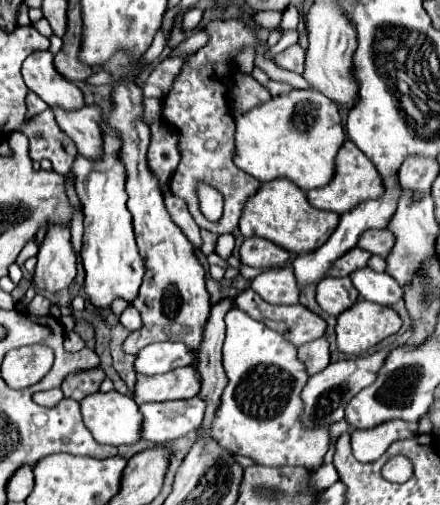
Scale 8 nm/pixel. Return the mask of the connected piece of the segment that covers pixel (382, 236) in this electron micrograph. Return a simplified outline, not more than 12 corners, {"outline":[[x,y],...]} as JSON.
{"outline":[[373,229],[361,235],[361,249],[385,259],[395,239],[389,229]]}

